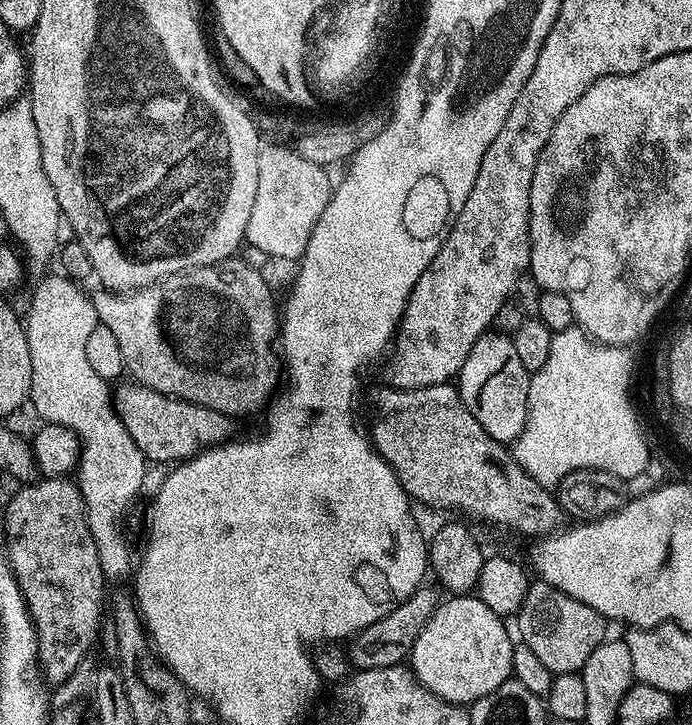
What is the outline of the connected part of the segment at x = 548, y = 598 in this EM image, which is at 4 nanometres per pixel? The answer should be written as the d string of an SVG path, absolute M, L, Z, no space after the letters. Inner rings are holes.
M543 582L529 583L528 593L514 623L520 627L519 639L530 646L530 650L534 650L537 658L554 674L580 672L586 658L590 658L590 654L594 654L597 646L606 639L606 621L598 614L598 610Z

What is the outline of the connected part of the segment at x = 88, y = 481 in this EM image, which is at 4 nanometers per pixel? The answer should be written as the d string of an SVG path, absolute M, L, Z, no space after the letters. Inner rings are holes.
M63 274L55 275L45 275L37 283L41 284L32 292L28 316L26 312L32 371L28 400L41 421L66 426L80 439L78 487L84 499L90 534L98 550L98 562L105 577L112 581L128 571L129 575L134 568L134 556L132 560L128 544L120 533L120 523L144 484L146 461L134 438L130 438L130 430L126 430L118 418L109 381L98 378L86 358L86 342L98 322L91 295L84 293L77 281Z

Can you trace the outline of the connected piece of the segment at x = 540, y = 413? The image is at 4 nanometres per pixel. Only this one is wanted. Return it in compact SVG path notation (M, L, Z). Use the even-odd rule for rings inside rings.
M579 326L553 335L550 358L546 358L546 366L531 373L526 426L514 441L516 461L521 464L526 474L530 474L532 480L545 486L556 486L566 478L566 474L583 468L593 468L629 482L635 476L649 471L647 458L650 448L641 443L633 413L625 399L628 357L617 352L617 349L618 344L601 344Z

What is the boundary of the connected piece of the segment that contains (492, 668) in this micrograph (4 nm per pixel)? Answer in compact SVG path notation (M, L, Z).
M456 594L448 601L437 603L436 612L426 622L418 642L414 642L410 657L410 667L416 673L416 679L426 685L435 696L441 696L452 704L471 706L475 700L498 690L512 676L512 649L514 640L508 637L504 629L505 621L481 602L475 594Z

